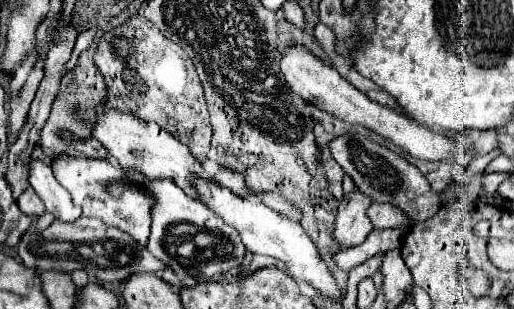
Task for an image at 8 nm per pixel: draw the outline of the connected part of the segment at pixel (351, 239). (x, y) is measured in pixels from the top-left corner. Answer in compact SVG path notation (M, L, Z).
M357 188L349 192L339 204L333 236L343 248L361 244L367 238L367 234L373 230L373 224L367 216L367 208L371 204L373 204L371 198L367 198L367 194L363 194Z

